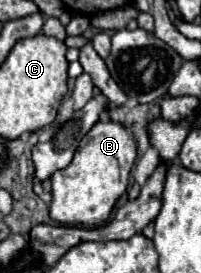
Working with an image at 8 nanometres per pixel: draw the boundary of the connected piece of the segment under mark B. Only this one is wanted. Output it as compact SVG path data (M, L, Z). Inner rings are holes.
M98 122L80 142L70 166L52 174L50 218L66 226L106 224L116 200L128 188L128 176L136 160L136 142L128 130L114 122Z

